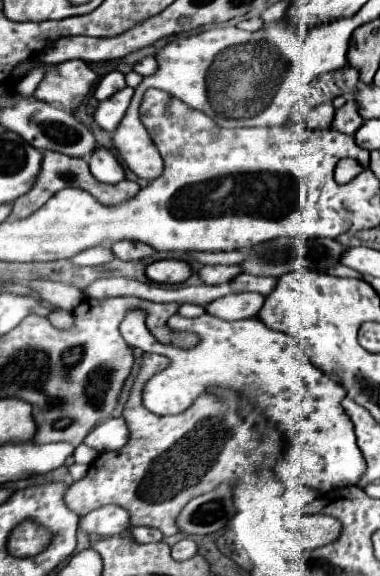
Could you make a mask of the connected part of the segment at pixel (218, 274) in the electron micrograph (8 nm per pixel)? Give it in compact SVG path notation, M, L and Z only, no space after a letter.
M202 266L198 270L198 276L204 284L214 284L214 282L228 282L230 278L234 278L236 274L240 274L238 266Z

